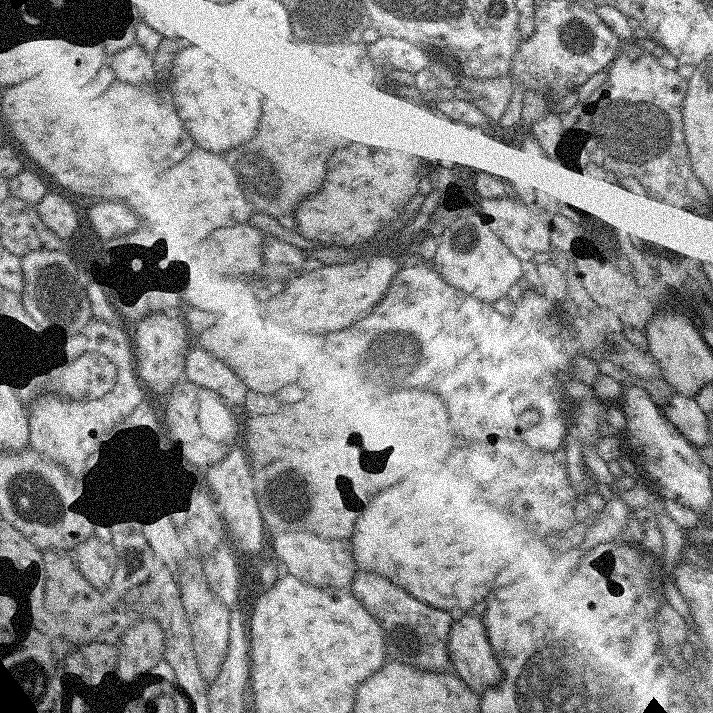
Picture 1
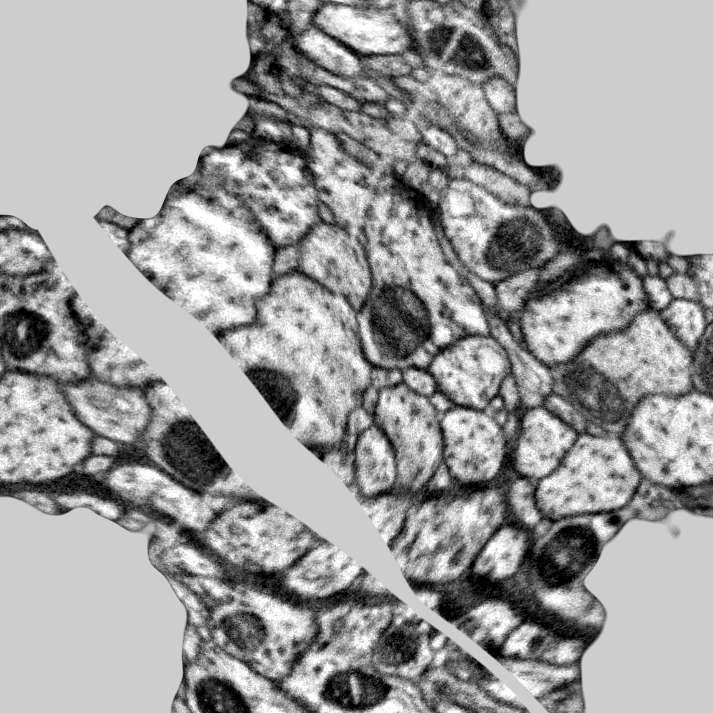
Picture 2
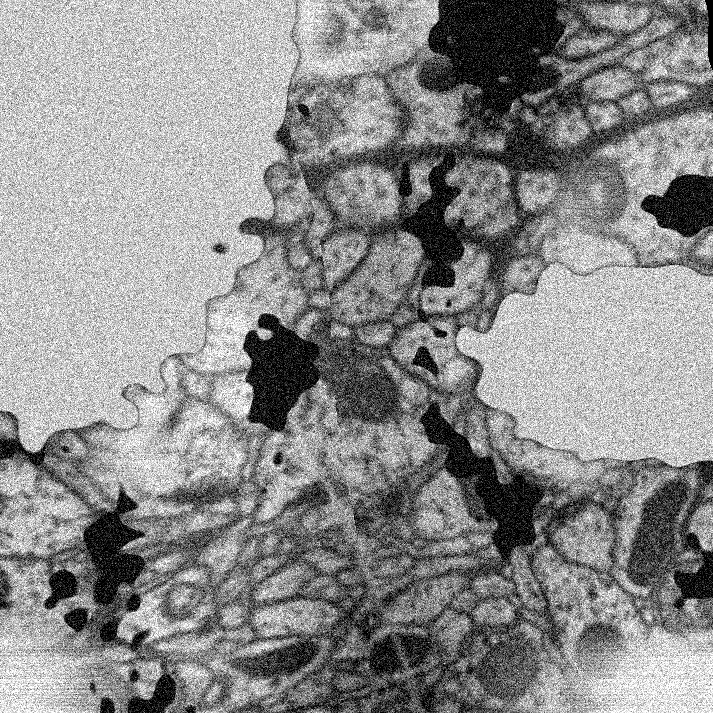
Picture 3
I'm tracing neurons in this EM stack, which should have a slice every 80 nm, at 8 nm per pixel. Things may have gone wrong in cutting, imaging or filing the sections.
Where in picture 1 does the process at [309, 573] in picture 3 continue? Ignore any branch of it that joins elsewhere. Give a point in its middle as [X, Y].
[686, 415]

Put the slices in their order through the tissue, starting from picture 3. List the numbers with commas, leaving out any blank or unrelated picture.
3, 2, 1

